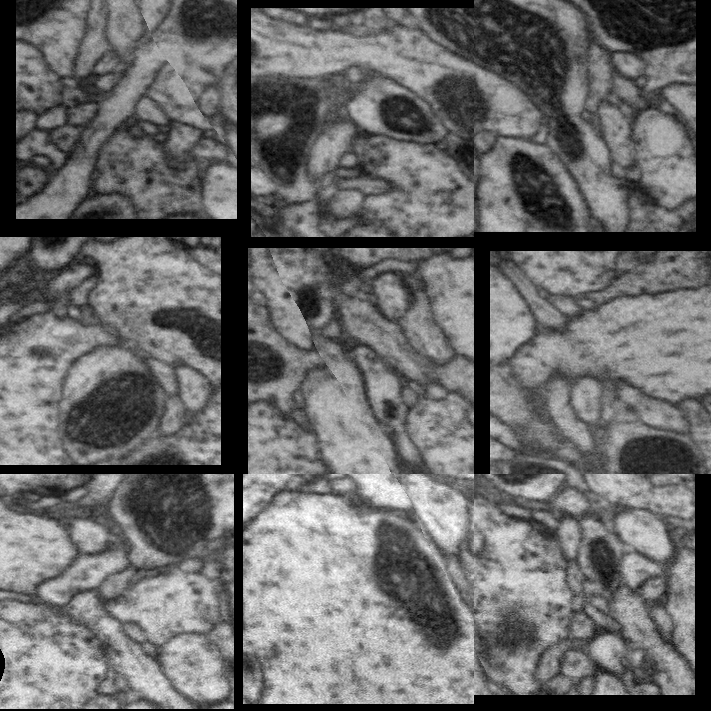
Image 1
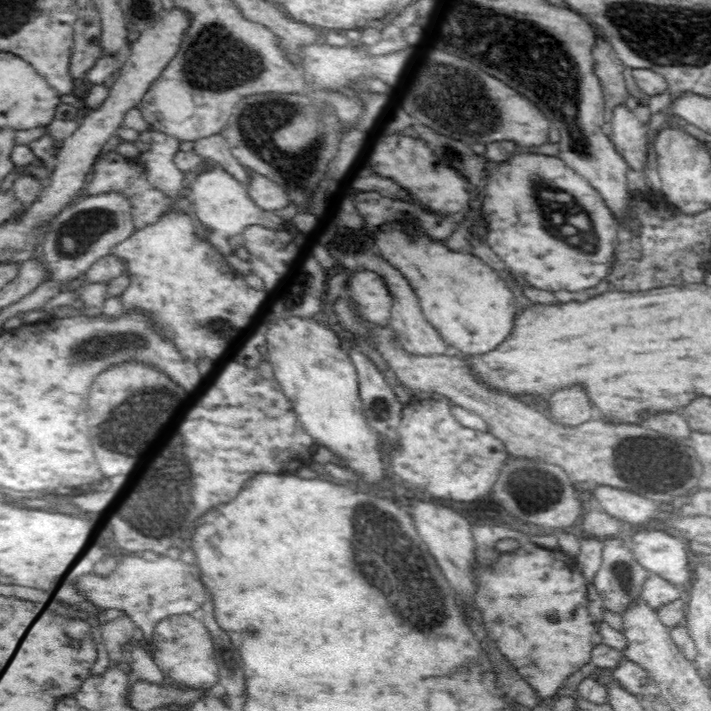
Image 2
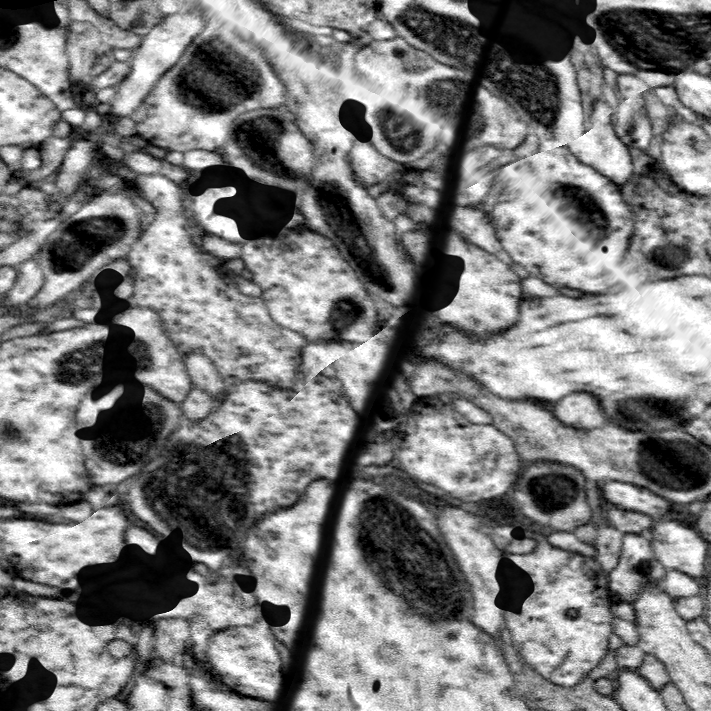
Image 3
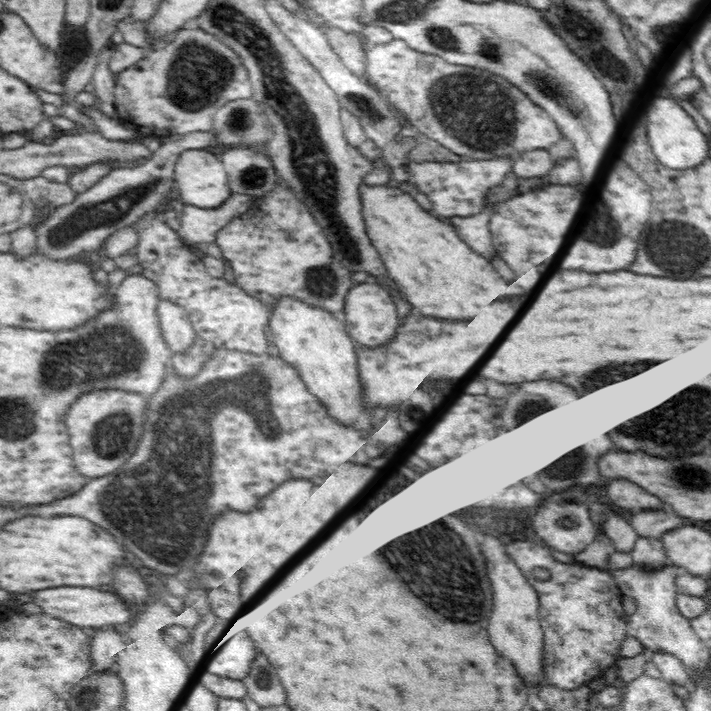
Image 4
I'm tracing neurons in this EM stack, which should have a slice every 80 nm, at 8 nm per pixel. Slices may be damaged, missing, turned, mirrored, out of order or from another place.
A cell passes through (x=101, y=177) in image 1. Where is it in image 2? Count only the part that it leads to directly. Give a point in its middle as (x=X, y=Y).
(x=112, y=174)

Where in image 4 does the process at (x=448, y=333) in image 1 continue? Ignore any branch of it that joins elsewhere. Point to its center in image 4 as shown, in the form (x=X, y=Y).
(x=434, y=270)

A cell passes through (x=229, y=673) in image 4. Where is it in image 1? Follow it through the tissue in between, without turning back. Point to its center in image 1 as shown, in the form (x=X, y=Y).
(x=194, y=667)

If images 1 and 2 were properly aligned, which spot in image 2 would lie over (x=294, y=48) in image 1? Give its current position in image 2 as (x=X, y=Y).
(x=300, y=61)

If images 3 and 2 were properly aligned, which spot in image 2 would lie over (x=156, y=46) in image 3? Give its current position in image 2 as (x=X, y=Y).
(x=162, y=34)

